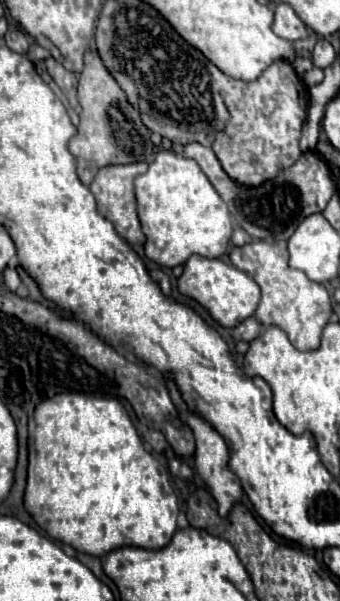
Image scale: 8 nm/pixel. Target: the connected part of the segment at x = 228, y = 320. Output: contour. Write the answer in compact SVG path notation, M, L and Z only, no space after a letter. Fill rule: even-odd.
M198 254L190 256L188 262L184 264L184 272L178 278L178 290L184 296L198 300L212 314L212 318L218 320L224 328L234 328L242 320L252 316L260 302L260 288L252 276L248 276L246 272L234 268L232 264L228 264L220 258L208 260Z

